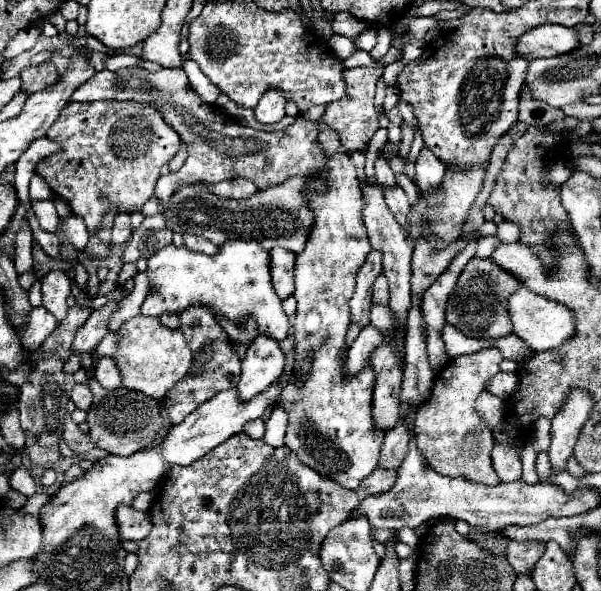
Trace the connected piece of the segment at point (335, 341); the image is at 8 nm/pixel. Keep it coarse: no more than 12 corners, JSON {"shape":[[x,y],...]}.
{"shape":[[323,128],[325,194],[295,262],[285,446],[355,488],[379,462],[375,376],[345,334],[371,250],[363,192]]}

